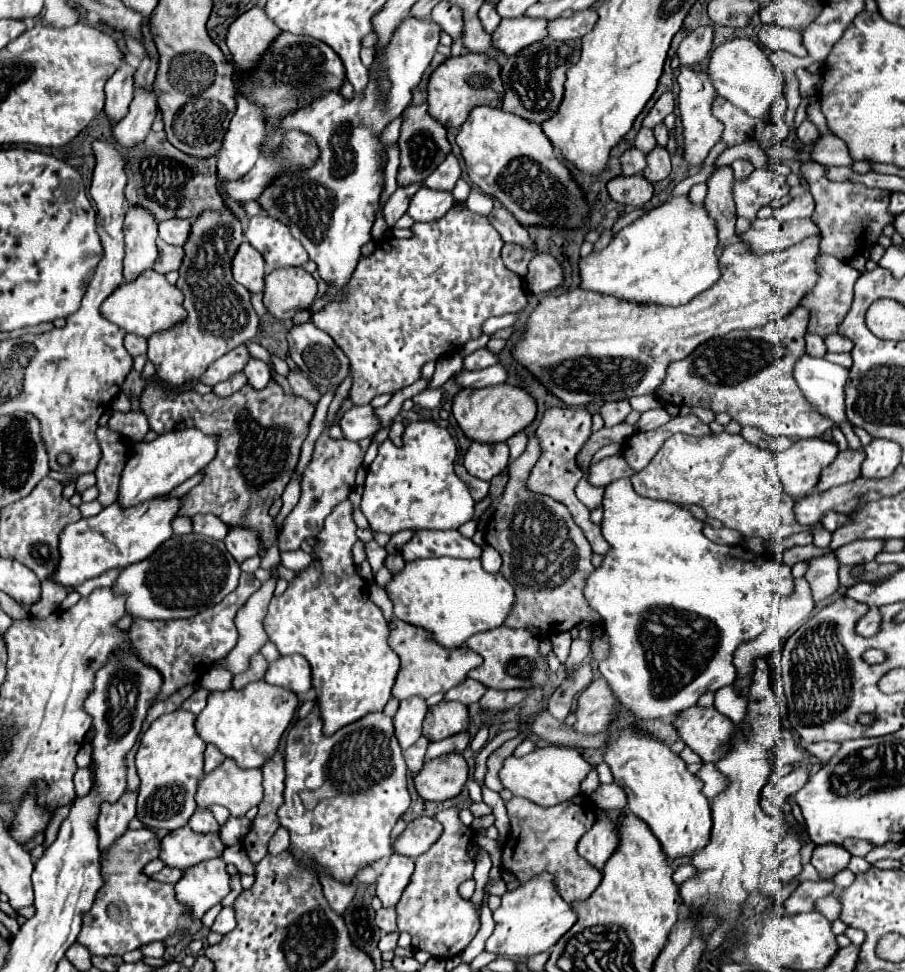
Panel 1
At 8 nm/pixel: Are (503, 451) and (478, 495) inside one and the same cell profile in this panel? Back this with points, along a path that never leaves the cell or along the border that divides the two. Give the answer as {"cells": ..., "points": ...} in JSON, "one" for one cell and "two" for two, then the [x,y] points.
{"cells":"two","points":[[463,464],[463,466],[467,469],[467,472],[471,474],[471,476],[475,476],[475,478],[478,478],[479,480],[489,482]]}

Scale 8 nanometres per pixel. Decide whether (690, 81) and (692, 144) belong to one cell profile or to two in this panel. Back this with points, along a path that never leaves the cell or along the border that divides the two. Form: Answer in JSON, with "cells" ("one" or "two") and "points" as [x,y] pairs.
{"cells":"one","points":[[692,120],[691,144]]}

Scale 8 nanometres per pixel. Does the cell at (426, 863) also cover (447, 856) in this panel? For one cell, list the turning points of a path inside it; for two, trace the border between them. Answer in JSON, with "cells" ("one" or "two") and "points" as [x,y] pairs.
{"cells":"one","points":[[435,859]]}

